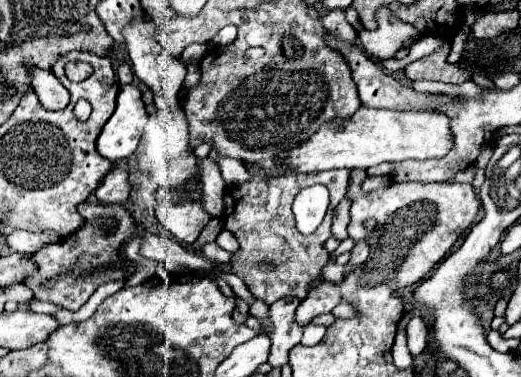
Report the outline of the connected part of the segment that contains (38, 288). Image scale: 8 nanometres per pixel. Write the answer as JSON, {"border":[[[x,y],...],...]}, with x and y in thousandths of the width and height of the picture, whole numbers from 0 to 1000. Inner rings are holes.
{"border":[[[163,533],[148,546],[148,557],[167,581],[169,599],[61,674],[58,690],[65,700],[65,721],[46,743],[46,753],[65,775],[69,796],[100,801],[134,828],[154,822],[154,812],[169,801],[169,790],[180,780],[180,769],[192,753],[238,732],[242,716],[234,700],[238,684],[230,663],[242,631],[253,631],[265,615],[265,599],[257,594],[253,568],[234,541],[175,541]],[[184,578],[213,578],[225,586],[215,626],[200,626],[198,605],[182,599]]]}

